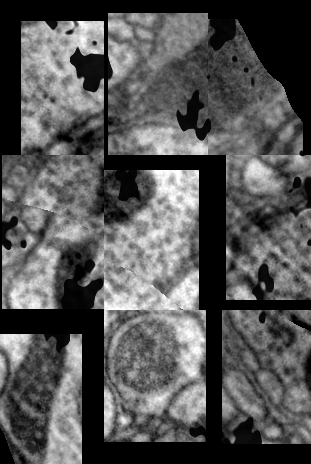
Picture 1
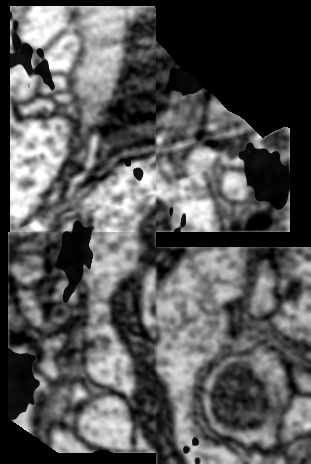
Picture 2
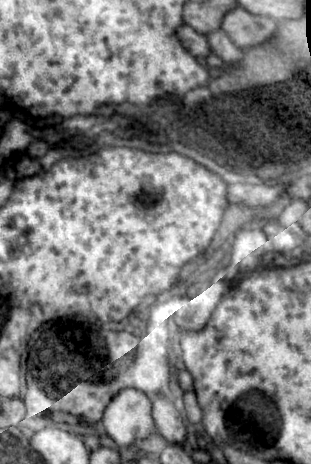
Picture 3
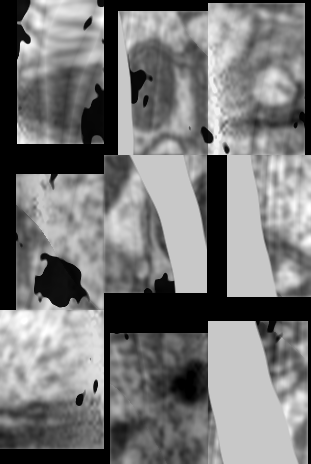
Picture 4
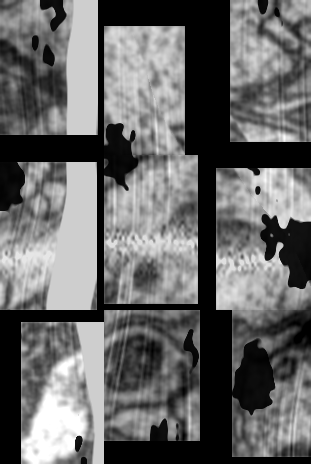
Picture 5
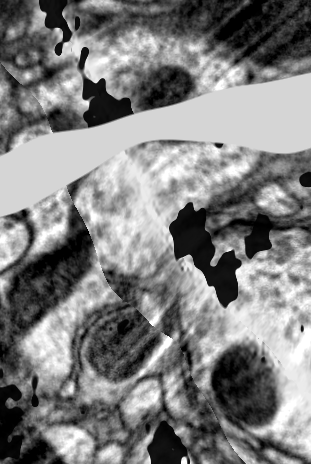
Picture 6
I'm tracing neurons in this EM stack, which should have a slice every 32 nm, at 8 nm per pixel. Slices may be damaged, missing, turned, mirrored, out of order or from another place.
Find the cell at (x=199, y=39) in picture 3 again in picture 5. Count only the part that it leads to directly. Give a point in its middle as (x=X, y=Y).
(x=290, y=38)

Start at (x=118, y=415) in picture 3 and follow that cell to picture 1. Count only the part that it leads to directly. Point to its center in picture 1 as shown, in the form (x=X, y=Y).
(x=197, y=407)

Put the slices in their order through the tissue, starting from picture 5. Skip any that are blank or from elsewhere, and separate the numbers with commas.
5, 2, 1, 6, 4, 3

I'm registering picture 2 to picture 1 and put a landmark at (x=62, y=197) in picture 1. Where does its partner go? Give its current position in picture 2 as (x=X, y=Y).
(x=117, y=261)

